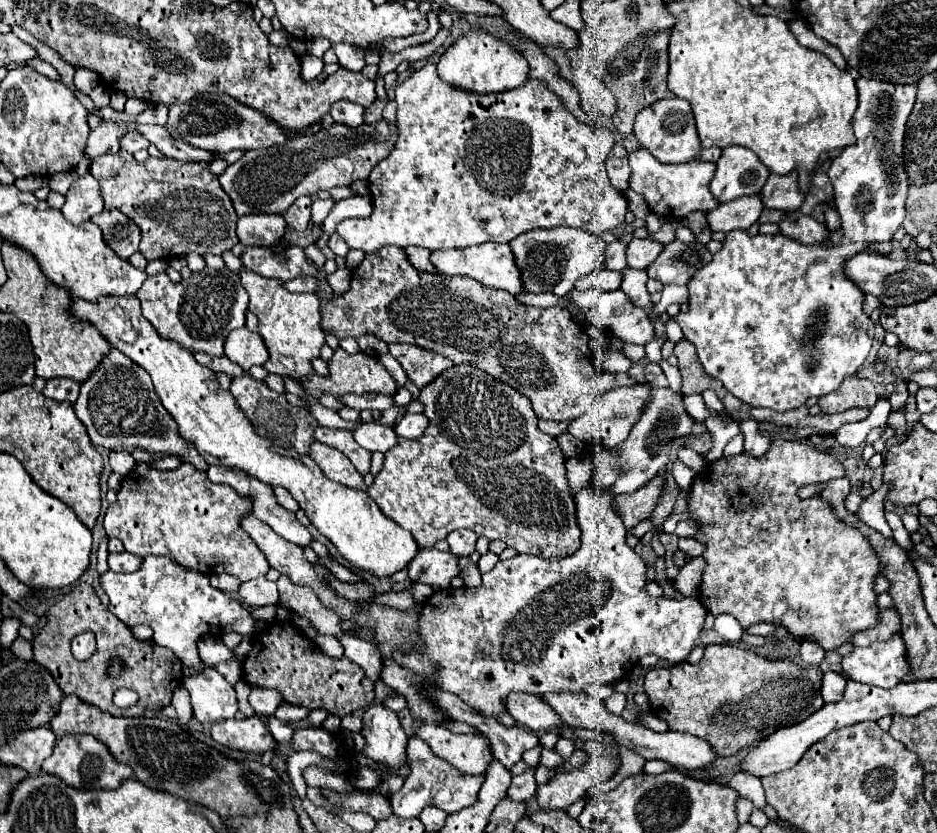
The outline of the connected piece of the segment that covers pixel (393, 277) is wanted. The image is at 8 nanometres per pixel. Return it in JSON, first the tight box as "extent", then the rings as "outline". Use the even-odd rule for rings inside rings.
{"extent":[232,243,634,421],"outline":[[[242,243],[234,245],[232,253],[244,261],[244,267],[260,273],[262,277],[274,277],[280,281],[296,279],[296,277],[314,277],[316,291],[314,295],[320,297],[322,293],[330,299],[320,305],[320,327],[322,331],[344,339],[372,333],[384,343],[410,343],[424,347],[428,351],[434,351],[438,355],[448,357],[454,365],[470,363],[476,369],[486,371],[494,379],[508,383],[518,393],[526,395],[532,403],[532,409],[538,419],[552,419],[552,421],[566,421],[576,419],[578,409],[584,407],[584,401],[592,397],[598,397],[604,389],[616,389],[620,385],[630,385],[634,379],[628,373],[598,373],[592,365],[592,353],[588,351],[588,335],[586,331],[576,325],[576,321],[566,313],[562,307],[528,307],[524,303],[518,303],[510,293],[484,287],[476,283],[474,279],[466,277],[438,277],[432,273],[418,271],[410,265],[404,249],[396,245],[386,245],[376,253],[366,255],[366,259],[360,263],[358,269],[352,273],[350,289],[344,295],[332,293],[327,281],[327,275],[318,271],[314,263],[306,259],[306,253],[302,247],[290,247],[290,261],[286,265],[280,265],[278,257],[270,253],[264,247],[246,247]]]}

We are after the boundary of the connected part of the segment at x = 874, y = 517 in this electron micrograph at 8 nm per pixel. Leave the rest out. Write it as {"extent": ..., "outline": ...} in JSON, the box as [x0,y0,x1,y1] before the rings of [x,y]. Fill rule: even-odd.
{"extent":[858,486,892,537],"outline":[[[882,486],[875,491],[870,497],[864,499],[862,507],[858,509],[858,517],[872,529],[876,529],[878,533],[882,533],[884,537],[892,537],[892,529],[884,519],[884,502],[890,486]]]}

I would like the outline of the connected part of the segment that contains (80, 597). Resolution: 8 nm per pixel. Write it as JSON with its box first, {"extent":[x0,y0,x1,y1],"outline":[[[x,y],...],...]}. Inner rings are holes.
{"extent":[32,591,182,717],"outline":[[[70,591],[64,599],[48,609],[46,625],[32,641],[34,661],[54,677],[64,693],[74,693],[82,701],[96,705],[112,715],[142,717],[148,707],[160,711],[160,707],[170,705],[174,689],[182,685],[182,663],[178,661],[178,657],[174,657],[170,649],[160,647],[154,641],[138,641],[128,625],[118,621],[98,599],[90,597],[98,595],[94,591]],[[84,631],[92,631],[96,635],[96,653],[86,661],[78,661],[70,651],[70,643]],[[112,659],[124,663],[124,669],[118,677],[112,677],[108,671]],[[120,687],[134,689],[140,695],[134,707],[120,709],[112,703],[112,695]]]}

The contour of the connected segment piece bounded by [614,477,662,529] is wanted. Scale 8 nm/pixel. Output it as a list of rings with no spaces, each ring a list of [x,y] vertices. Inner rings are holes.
[[[654,477],[638,491],[618,495],[614,499],[614,511],[622,517],[624,527],[632,529],[640,521],[644,521],[652,513],[660,493],[662,493],[662,481],[658,481],[658,477]]]

